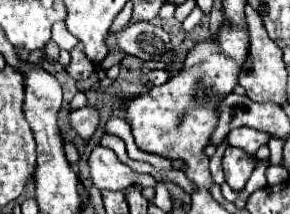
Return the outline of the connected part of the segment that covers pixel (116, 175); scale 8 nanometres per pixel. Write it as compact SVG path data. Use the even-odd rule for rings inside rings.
M100 145L92 149L88 157L88 167L90 167L90 179L98 189L124 191L128 185L132 185L134 171L130 171L124 163L120 163L112 149Z

